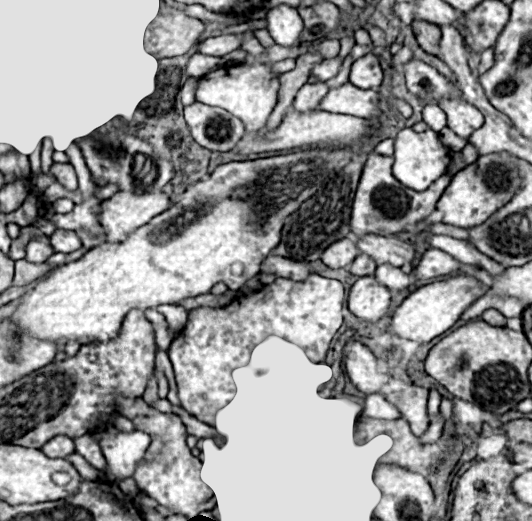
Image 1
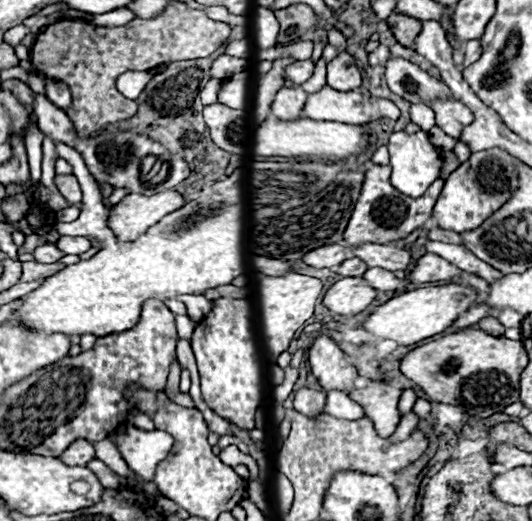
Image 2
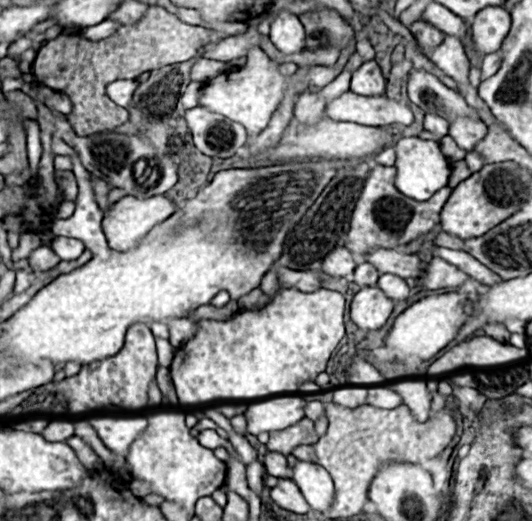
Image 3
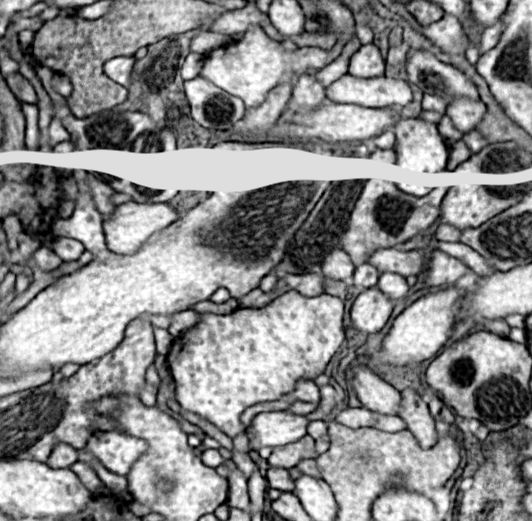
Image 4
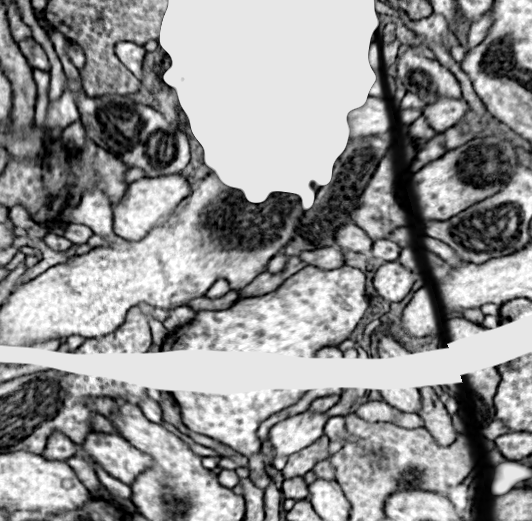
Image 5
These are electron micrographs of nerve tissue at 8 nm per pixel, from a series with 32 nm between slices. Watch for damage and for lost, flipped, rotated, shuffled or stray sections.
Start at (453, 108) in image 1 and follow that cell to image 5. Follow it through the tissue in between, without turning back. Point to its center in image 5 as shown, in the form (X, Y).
(445, 115)

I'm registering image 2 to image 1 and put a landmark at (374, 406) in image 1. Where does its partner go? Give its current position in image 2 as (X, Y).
(334, 403)

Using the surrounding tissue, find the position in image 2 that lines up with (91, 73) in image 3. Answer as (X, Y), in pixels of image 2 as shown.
(96, 62)

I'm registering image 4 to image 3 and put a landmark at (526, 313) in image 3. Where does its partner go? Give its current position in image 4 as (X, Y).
(525, 306)

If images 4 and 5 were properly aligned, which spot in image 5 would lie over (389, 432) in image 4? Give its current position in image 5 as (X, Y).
(405, 429)

